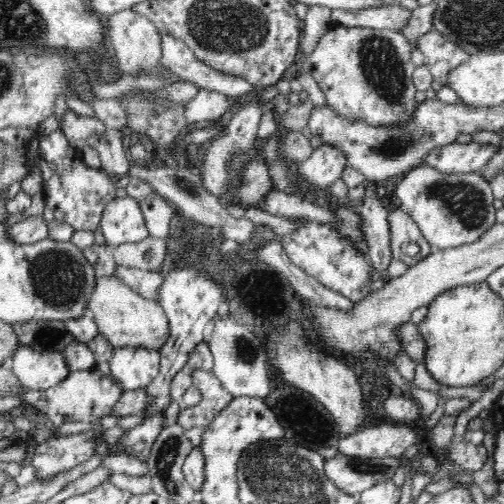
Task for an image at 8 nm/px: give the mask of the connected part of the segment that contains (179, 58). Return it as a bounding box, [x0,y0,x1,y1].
[161,33,261,97]

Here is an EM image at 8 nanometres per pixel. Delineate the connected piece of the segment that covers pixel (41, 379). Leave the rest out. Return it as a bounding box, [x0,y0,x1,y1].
[8,346,71,391]

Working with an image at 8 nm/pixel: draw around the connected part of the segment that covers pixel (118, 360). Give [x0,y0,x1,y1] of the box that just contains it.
[108,347,161,390]

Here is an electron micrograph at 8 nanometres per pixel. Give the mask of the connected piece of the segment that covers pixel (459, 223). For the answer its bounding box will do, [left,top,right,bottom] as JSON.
[391,162,496,249]

